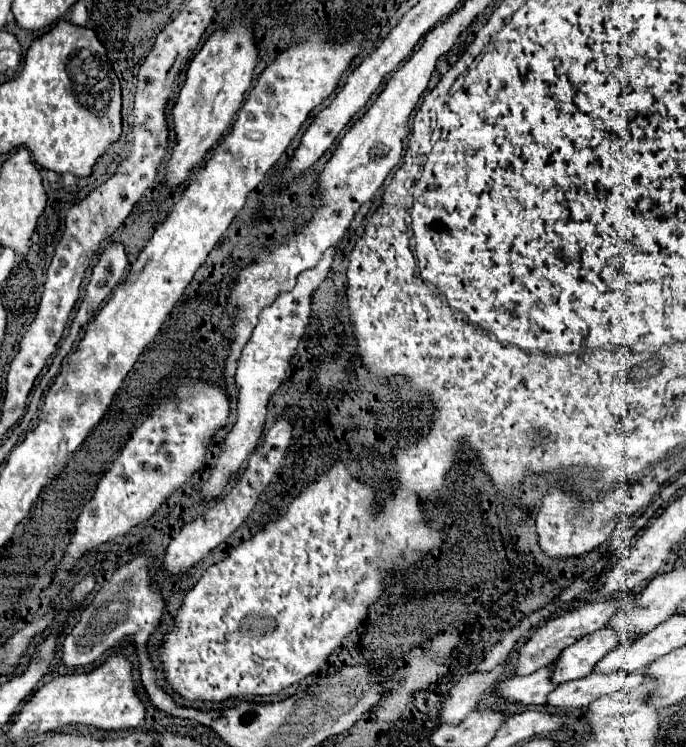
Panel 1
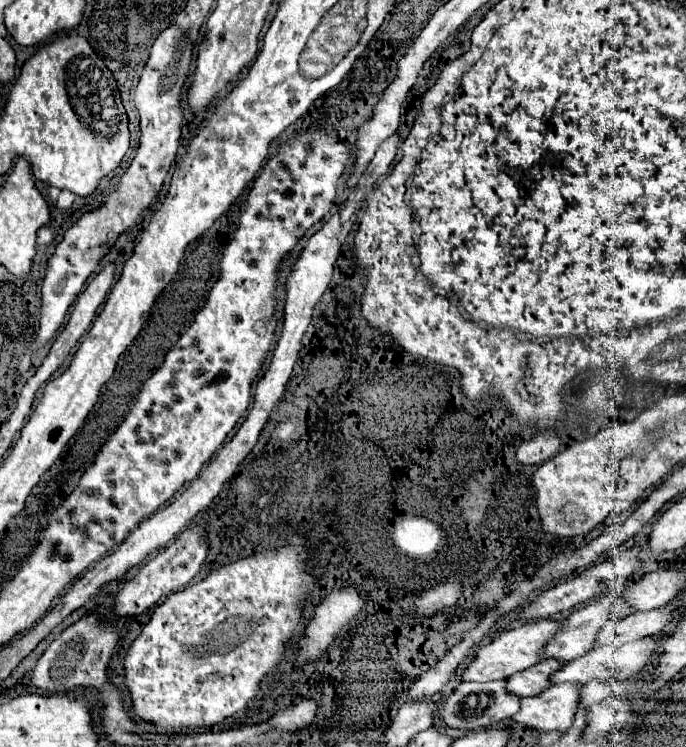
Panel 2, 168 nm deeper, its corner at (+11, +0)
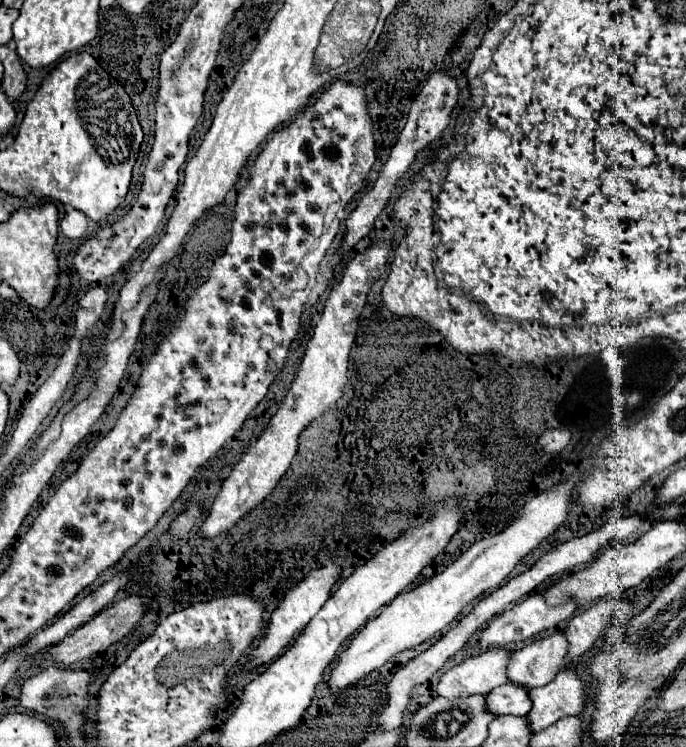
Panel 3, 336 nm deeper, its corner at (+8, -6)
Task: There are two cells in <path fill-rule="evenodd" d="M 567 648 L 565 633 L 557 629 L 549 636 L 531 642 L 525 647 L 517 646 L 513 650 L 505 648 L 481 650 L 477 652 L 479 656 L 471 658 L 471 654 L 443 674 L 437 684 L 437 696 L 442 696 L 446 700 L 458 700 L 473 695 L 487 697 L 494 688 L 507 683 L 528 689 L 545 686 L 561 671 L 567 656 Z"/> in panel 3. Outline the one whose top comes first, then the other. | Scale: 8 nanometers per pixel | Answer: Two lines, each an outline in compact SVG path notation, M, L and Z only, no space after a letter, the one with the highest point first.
M561 629L525 647L513 648L507 663L509 683L528 689L545 686L561 671L567 648L567 638Z
M505 648L487 649L477 652L479 656L472 654L467 656L460 664L447 670L442 676L441 681L437 684L437 696L442 696L446 700L458 700L473 695L488 696L494 688L502 684L509 683L507 677L507 663L511 657L511 650Z

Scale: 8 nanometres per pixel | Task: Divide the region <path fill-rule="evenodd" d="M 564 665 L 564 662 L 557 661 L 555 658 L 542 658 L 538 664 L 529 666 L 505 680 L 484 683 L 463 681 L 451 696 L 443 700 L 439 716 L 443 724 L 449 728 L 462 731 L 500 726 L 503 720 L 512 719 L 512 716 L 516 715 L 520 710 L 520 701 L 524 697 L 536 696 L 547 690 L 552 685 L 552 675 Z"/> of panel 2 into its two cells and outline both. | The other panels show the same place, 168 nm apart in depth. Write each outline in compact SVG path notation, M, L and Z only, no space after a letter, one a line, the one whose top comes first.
M542 658L538 664L529 666L522 672L508 678L508 692L516 694L517 697L522 697L522 699L536 696L552 685L552 675L564 665L564 662L557 661L555 658Z
M507 679L492 682L463 681L458 688L443 700L439 716L449 728L472 731L484 727L500 726L503 720L512 719L520 710L522 697L508 692Z

